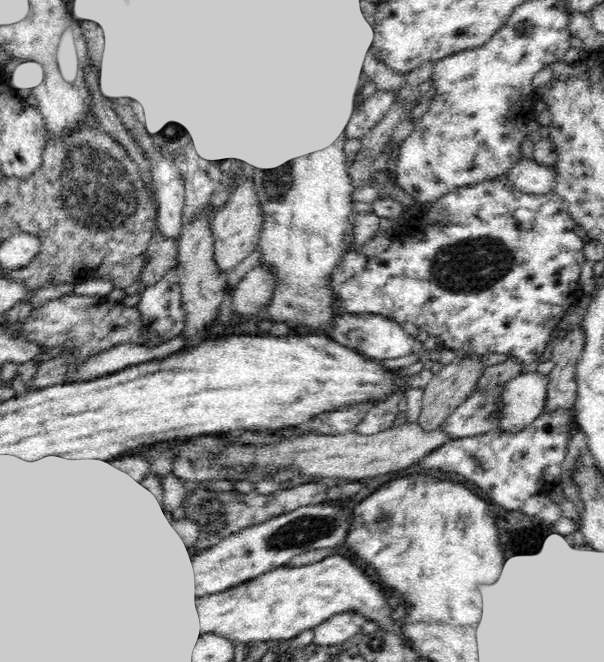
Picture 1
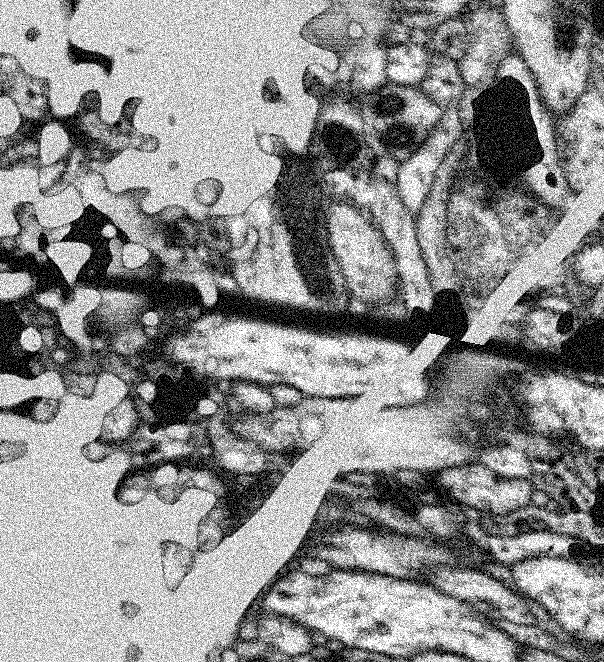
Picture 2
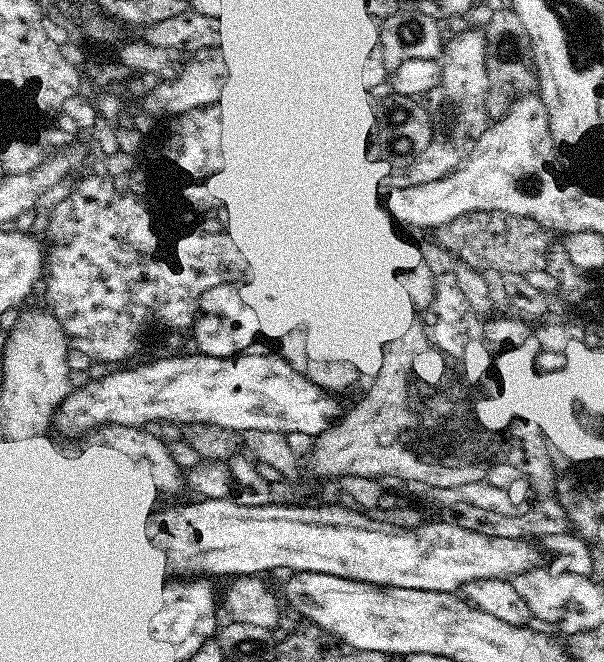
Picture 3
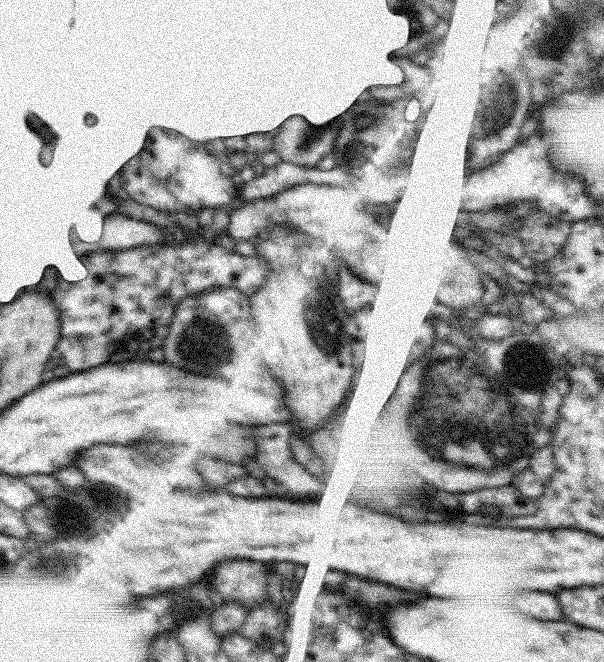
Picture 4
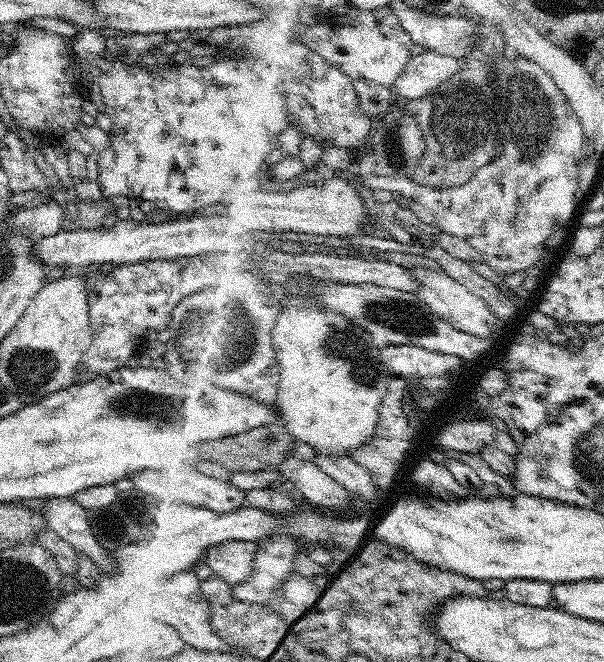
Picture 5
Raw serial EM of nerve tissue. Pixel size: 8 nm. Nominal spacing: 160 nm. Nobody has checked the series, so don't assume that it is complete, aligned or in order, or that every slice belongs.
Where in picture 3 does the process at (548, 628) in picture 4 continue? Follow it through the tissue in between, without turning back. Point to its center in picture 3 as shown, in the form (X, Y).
(373, 617)

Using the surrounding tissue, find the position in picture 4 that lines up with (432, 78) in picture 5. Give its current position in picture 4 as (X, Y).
(403, 89)

